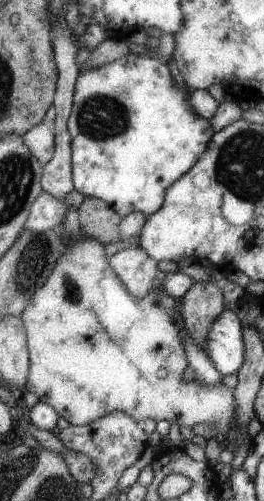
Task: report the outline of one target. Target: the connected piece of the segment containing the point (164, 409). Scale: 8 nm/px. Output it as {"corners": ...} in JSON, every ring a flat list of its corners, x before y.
{"corners":[[77,238,62,248,61,255,56,261,55,267,49,272,48,279,36,289,31,301,25,305,24,311,20,313,24,322,24,329,27,331,27,346,29,348,29,373,28,380,25,380,24,389,35,393,39,402,46,403,56,410,58,417,63,417,69,426,80,426,89,424,93,420,107,416,111,412,123,412,132,417,136,422,143,422,145,419,152,419,157,422,165,419,168,423,175,422,178,426,191,428,197,423,212,425,222,435,234,426,234,403,233,390,219,382,217,385,205,385,192,381,183,381,181,373,185,369,186,351,182,346,182,337,178,332,176,319,172,317,171,309,164,308,157,304,155,293,163,293,160,288,153,292,147,292,143,297,135,297,128,292,116,273,109,267,109,257,105,256,103,245,97,240]]}

